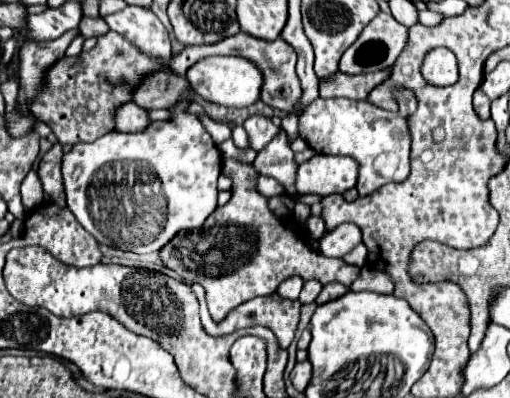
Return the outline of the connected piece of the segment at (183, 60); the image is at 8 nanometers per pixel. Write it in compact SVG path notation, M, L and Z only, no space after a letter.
M236 33L232 37L226 37L218 43L212 43L212 45L198 45L198 47L184 47L184 51L178 55L178 57L172 57L170 61L170 69L176 73L176 75L184 75L186 69L190 65L194 65L196 61L204 59L208 56L238 56L252 61L260 73L262 73L262 91L260 91L260 99L274 107L274 109L280 109L280 111L292 111L296 101L300 99L302 95L302 89L300 89L300 81L298 81L298 75L294 71L294 65L296 65L296 51L284 41L284 39L276 39L276 41L264 41L264 39L254 39L246 33Z

